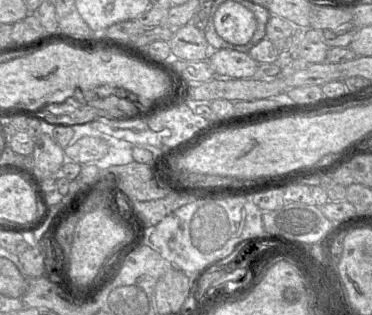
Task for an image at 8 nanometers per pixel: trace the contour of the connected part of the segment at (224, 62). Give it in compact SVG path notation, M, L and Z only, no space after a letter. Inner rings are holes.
M231 49L211 50L207 59L215 77L254 78L258 63L248 54Z

